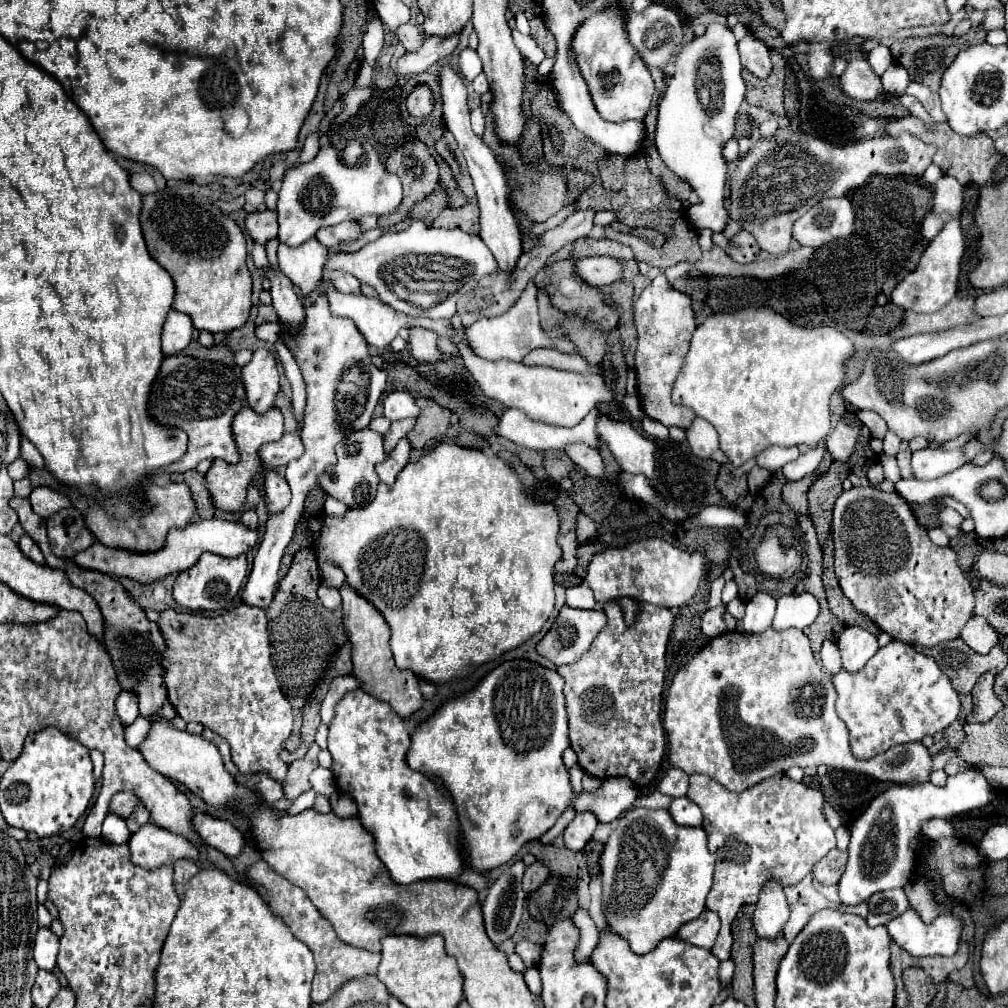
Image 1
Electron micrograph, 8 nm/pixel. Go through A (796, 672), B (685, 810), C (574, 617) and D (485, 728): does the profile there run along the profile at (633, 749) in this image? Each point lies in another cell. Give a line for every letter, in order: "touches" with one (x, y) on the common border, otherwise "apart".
A: touches (662, 722)
B: apart
C: touches (591, 643)
D: touches (565, 705)

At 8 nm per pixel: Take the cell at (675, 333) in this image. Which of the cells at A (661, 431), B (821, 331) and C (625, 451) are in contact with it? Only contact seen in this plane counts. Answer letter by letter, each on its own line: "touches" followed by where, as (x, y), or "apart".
A: touches (657, 421)
B: touches (679, 373)
C: apart

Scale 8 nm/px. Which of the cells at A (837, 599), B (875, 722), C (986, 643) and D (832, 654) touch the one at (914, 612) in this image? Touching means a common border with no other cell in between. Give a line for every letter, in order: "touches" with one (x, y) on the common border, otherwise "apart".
A: touches (844, 592)
B: touches (903, 642)
C: touches (965, 625)
D: apart

